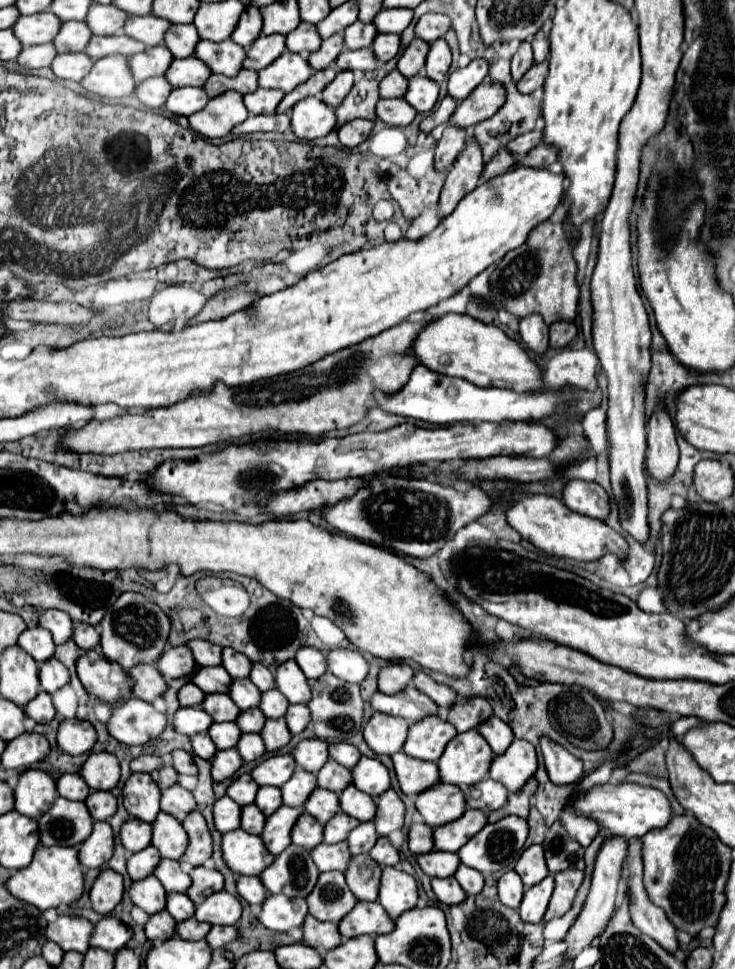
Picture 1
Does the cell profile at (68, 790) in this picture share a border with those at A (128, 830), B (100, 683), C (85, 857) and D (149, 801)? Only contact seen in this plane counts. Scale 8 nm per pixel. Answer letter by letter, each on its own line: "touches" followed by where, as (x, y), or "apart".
A: apart
B: apart
C: apart
D: apart

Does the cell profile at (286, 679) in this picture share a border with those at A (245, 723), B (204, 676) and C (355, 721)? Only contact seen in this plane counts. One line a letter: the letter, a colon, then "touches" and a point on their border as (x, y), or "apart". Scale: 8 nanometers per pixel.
A: apart
B: apart
C: touches (310, 691)

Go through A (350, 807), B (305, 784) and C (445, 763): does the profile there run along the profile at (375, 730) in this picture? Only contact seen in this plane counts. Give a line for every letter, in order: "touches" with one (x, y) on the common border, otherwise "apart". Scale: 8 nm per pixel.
A: apart
B: apart
C: apart

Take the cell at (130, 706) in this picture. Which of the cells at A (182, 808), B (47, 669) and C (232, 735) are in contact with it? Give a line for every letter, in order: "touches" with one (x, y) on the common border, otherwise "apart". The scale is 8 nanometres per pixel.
A: apart
B: apart
C: apart

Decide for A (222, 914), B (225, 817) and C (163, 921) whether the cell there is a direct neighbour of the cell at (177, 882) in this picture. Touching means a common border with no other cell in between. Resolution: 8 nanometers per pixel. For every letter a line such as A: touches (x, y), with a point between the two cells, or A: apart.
A: apart
B: apart
C: apart

